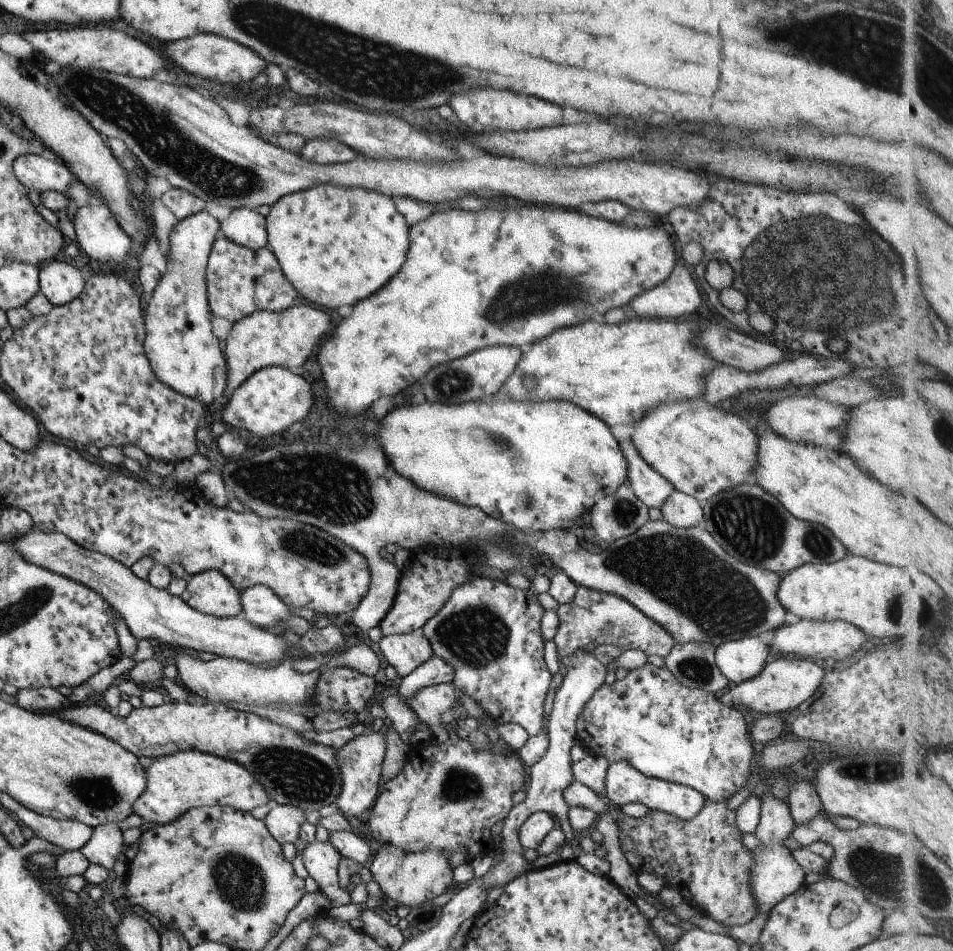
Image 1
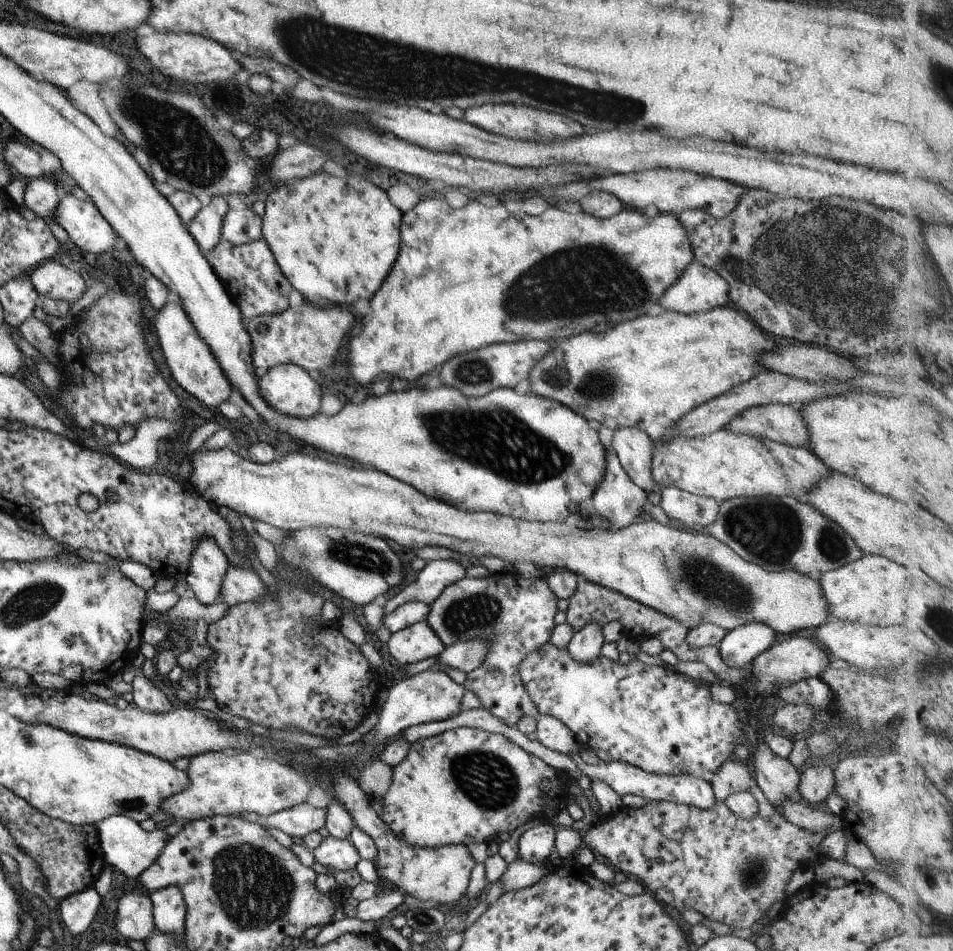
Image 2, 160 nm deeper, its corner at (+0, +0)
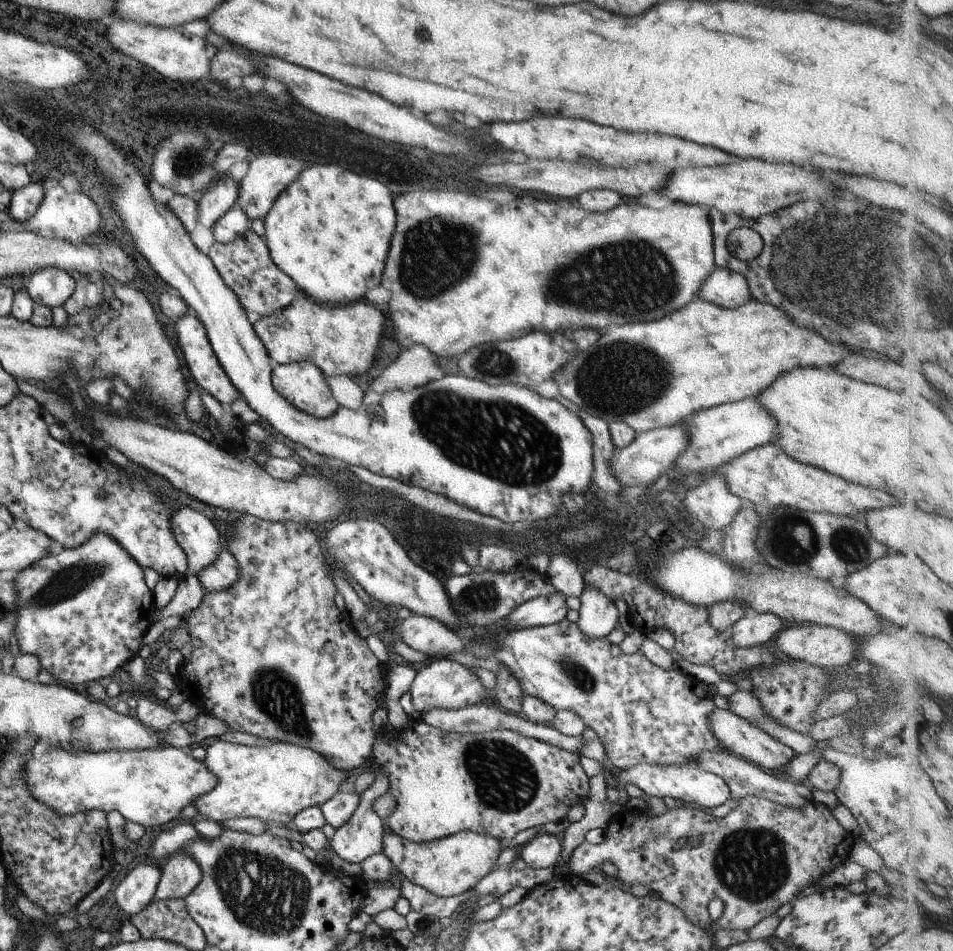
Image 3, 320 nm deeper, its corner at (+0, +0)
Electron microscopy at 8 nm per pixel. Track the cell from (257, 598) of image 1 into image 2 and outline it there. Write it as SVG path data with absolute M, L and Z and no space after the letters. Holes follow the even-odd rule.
M228 564L219 590L219 602L228 606L247 604L247 602L257 604L261 598L265 598L265 594L267 588L256 572L249 572L245 568L239 570L233 564Z

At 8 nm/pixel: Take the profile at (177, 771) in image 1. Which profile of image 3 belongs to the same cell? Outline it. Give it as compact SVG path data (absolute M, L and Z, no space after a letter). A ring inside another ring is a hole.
M218 738L206 743L204 765L217 779L215 786L205 794L198 796L192 805L198 813L211 820L221 822L225 819L256 818L265 824L281 823L290 826L292 818L303 809L321 806L329 800L335 792L342 788L346 774L330 766L317 752L301 745L285 743L283 741L269 741L265 746L246 746L221 741Z

